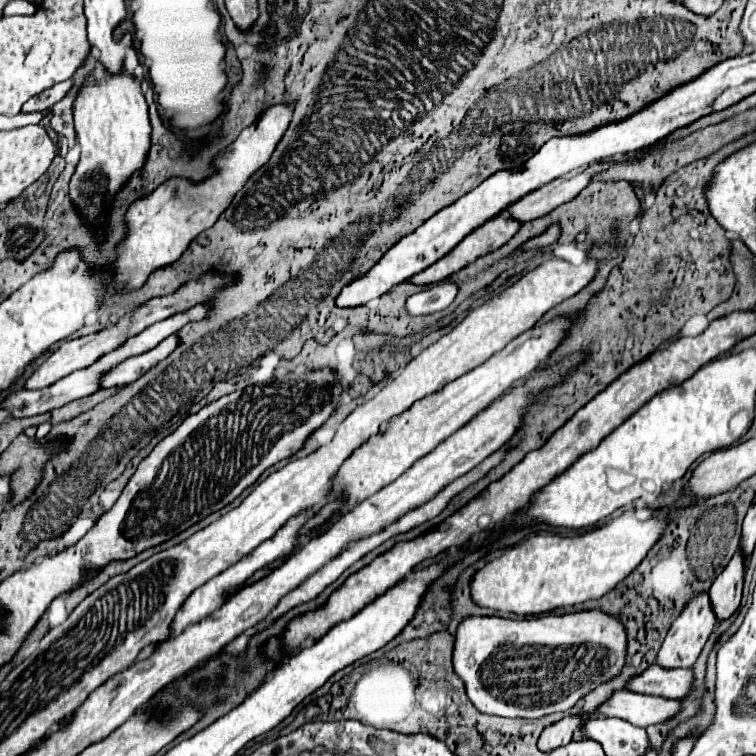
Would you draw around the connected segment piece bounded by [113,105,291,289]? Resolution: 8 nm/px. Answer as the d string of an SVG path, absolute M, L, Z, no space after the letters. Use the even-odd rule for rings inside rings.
M289 105L269 107L265 113L259 115L257 123L247 127L235 139L235 143L215 159L215 167L219 171L213 177L197 185L187 179L171 179L165 181L159 189L155 189L155 193L149 193L147 197L135 201L125 215L129 235L119 247L119 261L115 263L113 283L137 289L139 285L143 285L143 281L147 281L155 267L167 267L175 263L177 257L183 255L187 245L219 219L223 207L231 203L231 197L245 185L247 177L251 177L255 169L263 167L263 163L269 161L279 137L283 137L283 133L287 131L289 121Z

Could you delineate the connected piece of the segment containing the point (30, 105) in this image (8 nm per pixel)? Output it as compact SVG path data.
M67 79L63 83L57 83L53 87L49 87L47 91L41 91L39 95L31 97L25 105L23 105L23 113L31 113L31 111L43 111L47 107L53 107L57 101L61 101L69 89L73 87L73 79Z

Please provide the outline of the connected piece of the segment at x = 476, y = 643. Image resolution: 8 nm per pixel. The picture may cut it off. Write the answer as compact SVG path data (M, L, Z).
M599 609L523 621L469 617L459 625L453 665L479 711L509 719L539 719L569 711L595 687L615 679L625 667L625 653L627 629L619 617Z

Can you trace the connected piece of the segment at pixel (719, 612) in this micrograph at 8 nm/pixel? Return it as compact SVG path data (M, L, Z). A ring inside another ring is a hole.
M737 551L735 557L729 561L727 569L713 581L709 589L711 609L717 621L725 621L737 611L741 603L743 575L745 575L745 563L743 563L743 555Z

